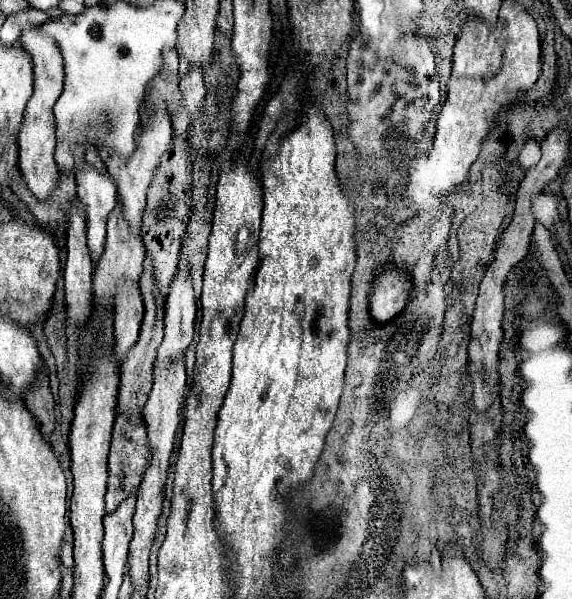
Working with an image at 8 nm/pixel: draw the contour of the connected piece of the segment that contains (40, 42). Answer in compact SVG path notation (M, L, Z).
M32 25L22 31L22 43L26 51L32 55L34 61L34 95L30 97L24 113L24 121L18 133L18 165L20 173L32 191L34 197L46 199L58 181L58 167L54 161L54 149L56 149L56 135L54 135L54 115L52 107L56 99L62 93L62 81L64 81L64 63L62 55L56 47L56 43L38 31L38 25Z

